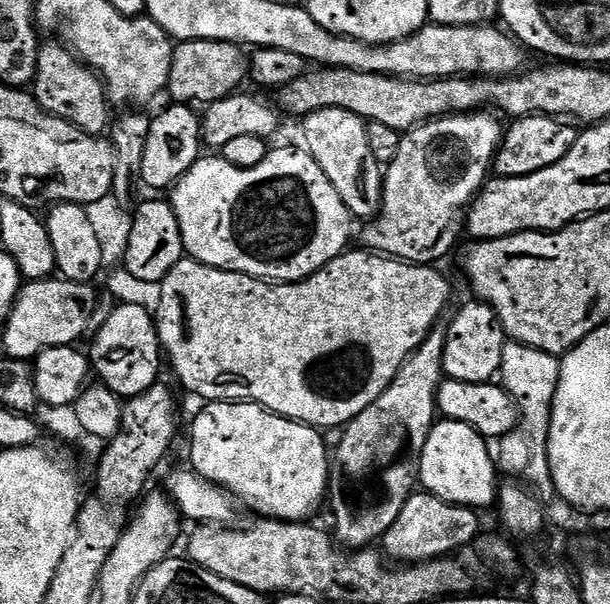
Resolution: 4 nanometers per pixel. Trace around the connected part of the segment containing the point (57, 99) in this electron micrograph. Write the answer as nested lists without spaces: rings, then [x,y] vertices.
[[[44,45],[40,49],[39,67],[33,83],[35,101],[47,113],[57,116],[85,132],[102,135],[113,122],[113,113],[111,114],[110,110],[112,107],[109,105],[103,79],[91,67],[84,66],[66,46],[54,45]]]

